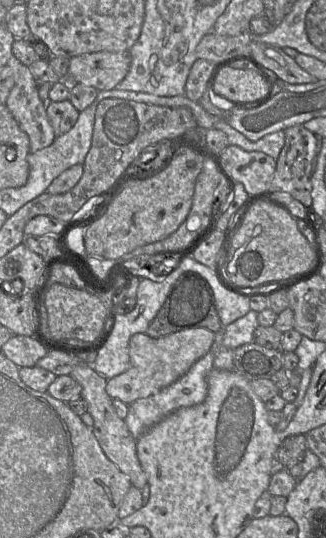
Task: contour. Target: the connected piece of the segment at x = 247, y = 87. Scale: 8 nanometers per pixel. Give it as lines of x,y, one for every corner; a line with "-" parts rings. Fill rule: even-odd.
224,67
214,82
214,93
232,101
233,105
247,103
255,105
267,93
265,80
252,69

